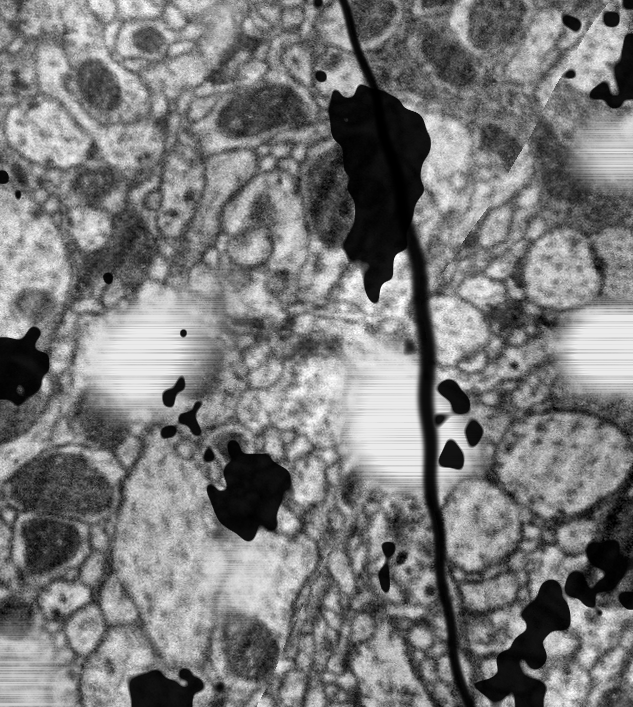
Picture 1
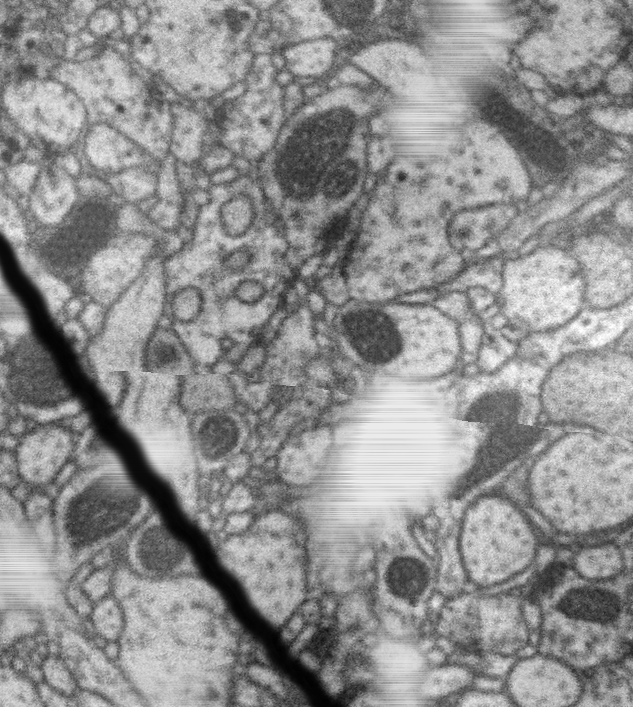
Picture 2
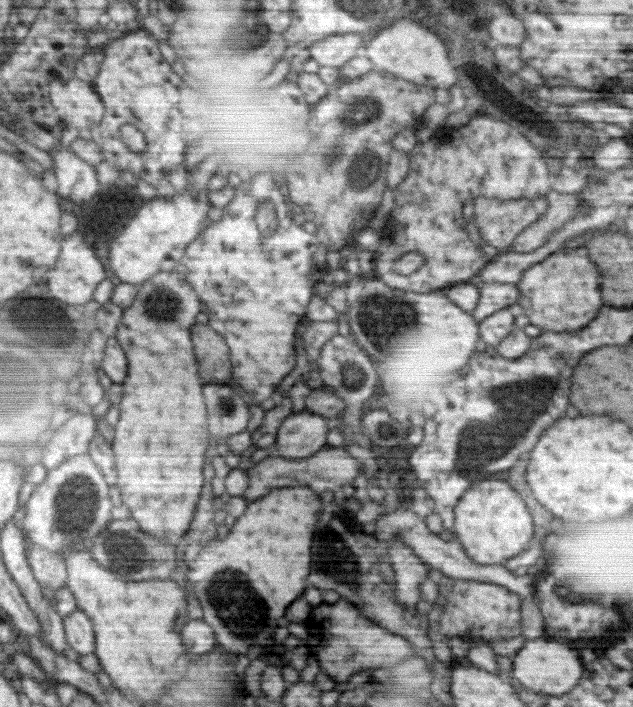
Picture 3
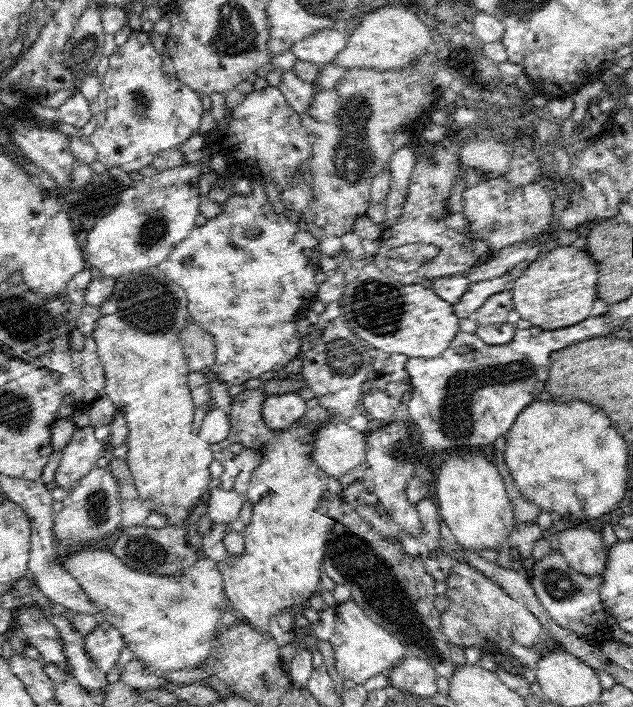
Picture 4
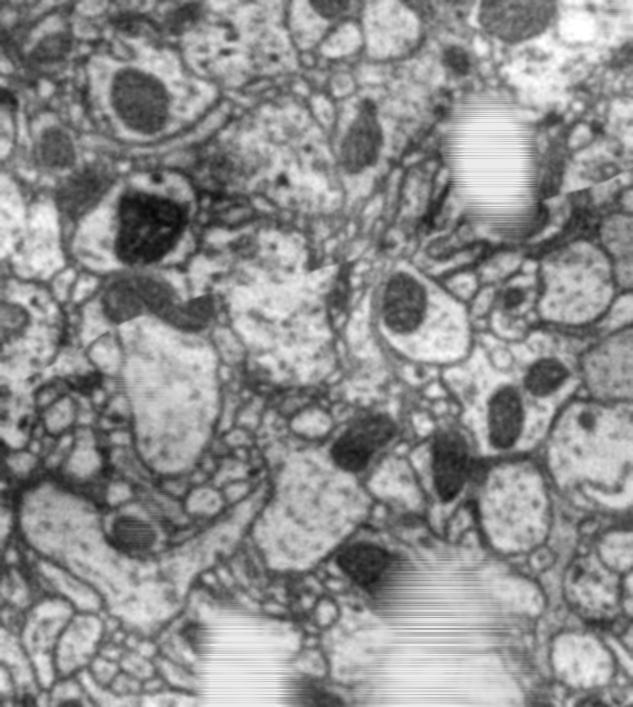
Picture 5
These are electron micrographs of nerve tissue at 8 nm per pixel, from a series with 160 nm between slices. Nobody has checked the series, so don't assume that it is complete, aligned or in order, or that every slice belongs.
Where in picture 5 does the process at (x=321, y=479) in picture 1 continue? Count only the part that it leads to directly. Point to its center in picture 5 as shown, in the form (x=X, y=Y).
(x=312, y=423)

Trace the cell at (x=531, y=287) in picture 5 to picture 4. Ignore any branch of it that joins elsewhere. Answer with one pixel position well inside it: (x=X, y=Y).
(x=498, y=307)

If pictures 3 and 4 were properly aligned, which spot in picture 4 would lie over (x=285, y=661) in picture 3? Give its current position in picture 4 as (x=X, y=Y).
(x=314, y=654)

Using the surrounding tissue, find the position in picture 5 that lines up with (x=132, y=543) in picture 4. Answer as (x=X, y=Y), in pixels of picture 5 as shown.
(x=117, y=522)

